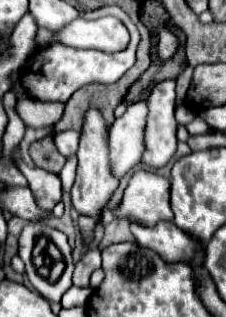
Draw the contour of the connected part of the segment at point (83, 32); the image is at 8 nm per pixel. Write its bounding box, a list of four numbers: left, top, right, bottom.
[36,17,130,53]

